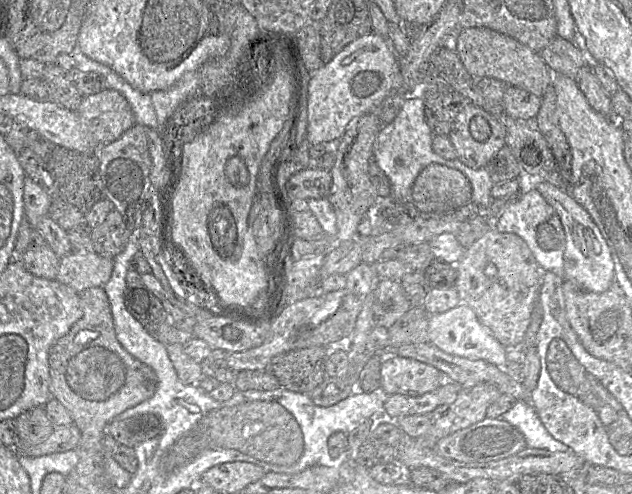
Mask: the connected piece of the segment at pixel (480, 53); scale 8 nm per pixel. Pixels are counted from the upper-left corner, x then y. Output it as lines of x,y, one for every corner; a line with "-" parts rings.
486,27
458,29
455,51
470,75
476,78
491,77
506,85
525,89
540,98
552,85
554,74
537,53
508,35

